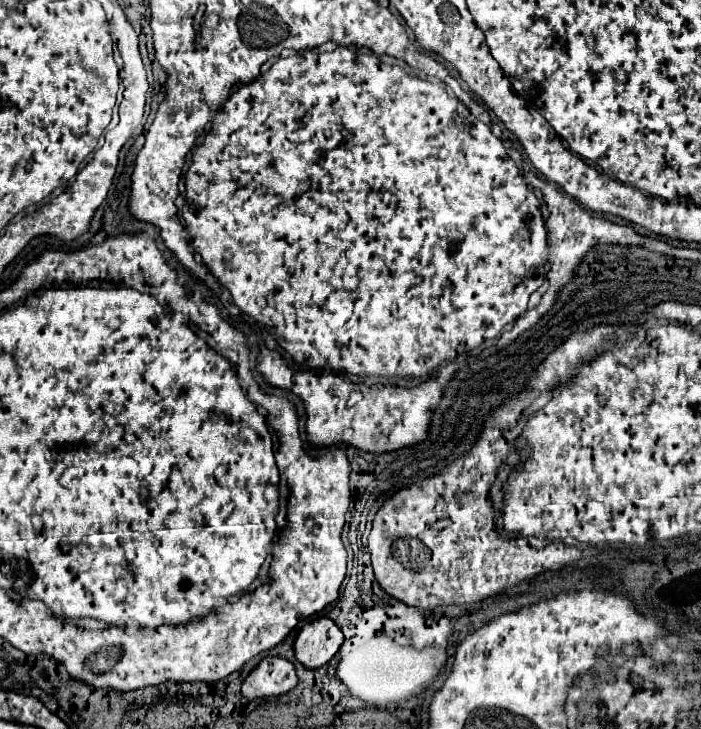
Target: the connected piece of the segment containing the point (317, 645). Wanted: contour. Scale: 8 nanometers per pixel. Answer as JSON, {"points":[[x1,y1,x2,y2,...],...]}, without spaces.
{"points":[[322,616,310,620,294,642,296,660,306,668,320,668,338,652,342,640,344,636,340,628,330,618]]}

